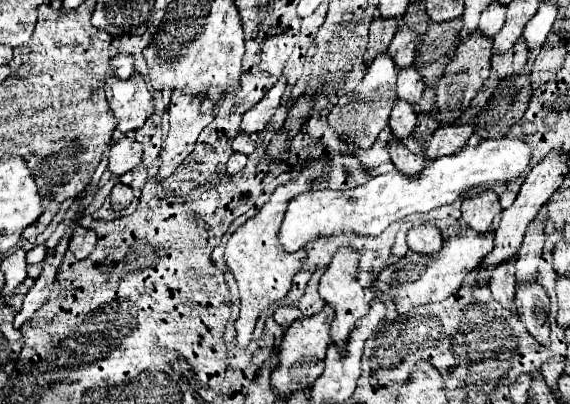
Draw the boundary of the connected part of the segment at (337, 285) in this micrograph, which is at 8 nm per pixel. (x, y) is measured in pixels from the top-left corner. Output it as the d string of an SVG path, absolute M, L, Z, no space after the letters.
M340 249L332 257L332 261L330 261L328 269L324 271L324 275L320 277L320 285L318 285L320 297L326 301L326 305L330 305L336 311L332 329L330 329L330 339L338 347L340 355L346 355L346 343L348 343L350 331L354 331L356 323L360 319L364 319L370 309L370 305L366 303L366 293L360 287L360 283L356 281L356 267L358 267L358 253L352 249Z

